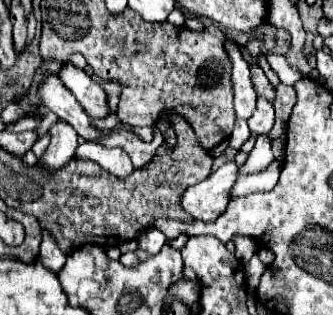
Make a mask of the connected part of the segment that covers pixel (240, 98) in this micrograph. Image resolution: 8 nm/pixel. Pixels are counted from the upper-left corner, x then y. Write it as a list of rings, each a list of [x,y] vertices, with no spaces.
[[[225,40],[225,52],[231,60],[231,84],[235,94],[235,114],[237,118],[249,118],[255,110],[257,94],[249,78],[249,64],[241,54],[241,46],[235,40]]]

